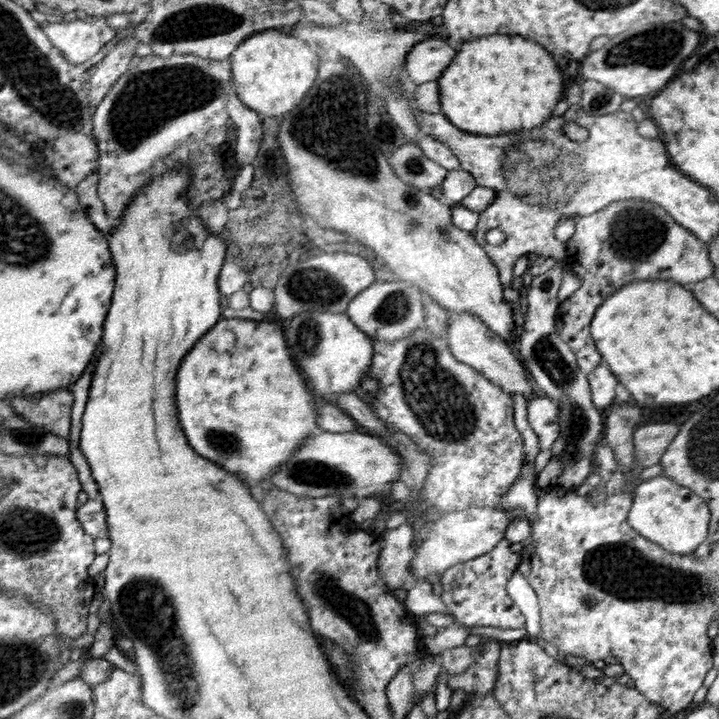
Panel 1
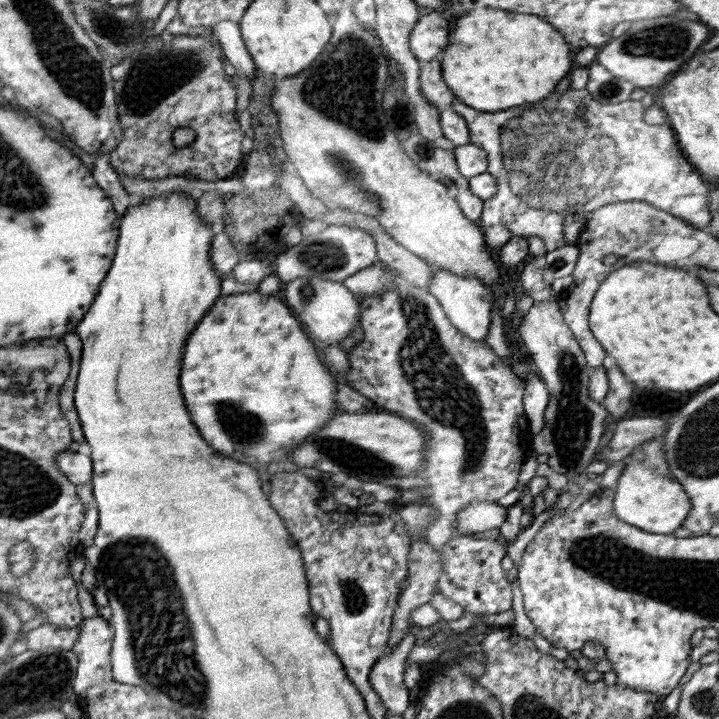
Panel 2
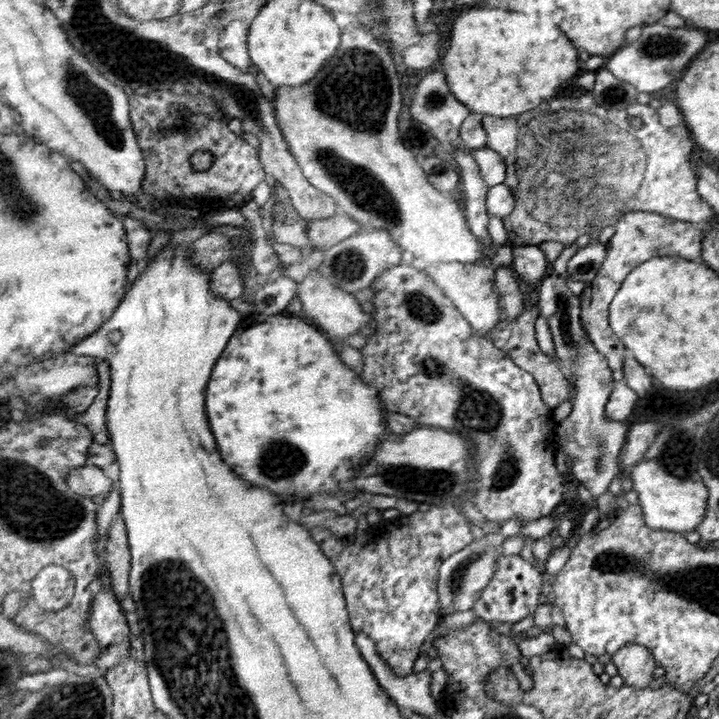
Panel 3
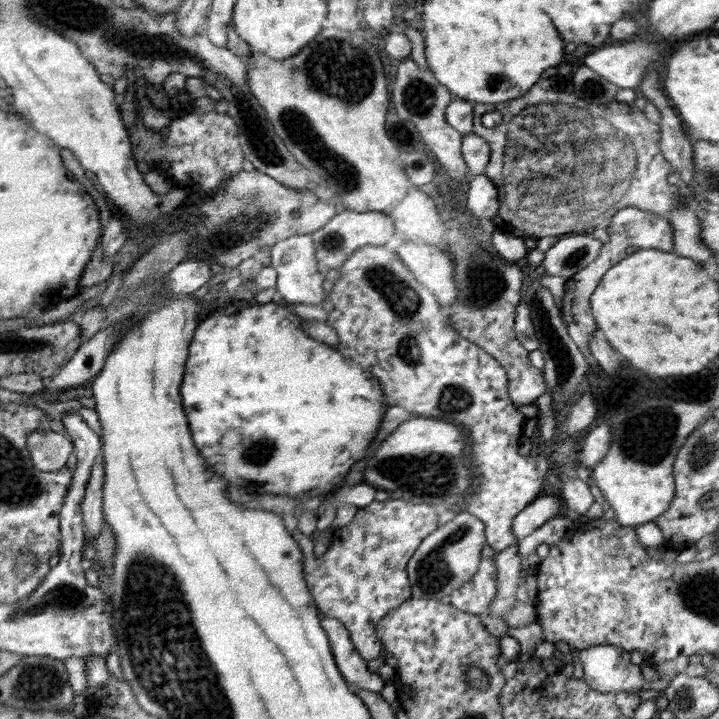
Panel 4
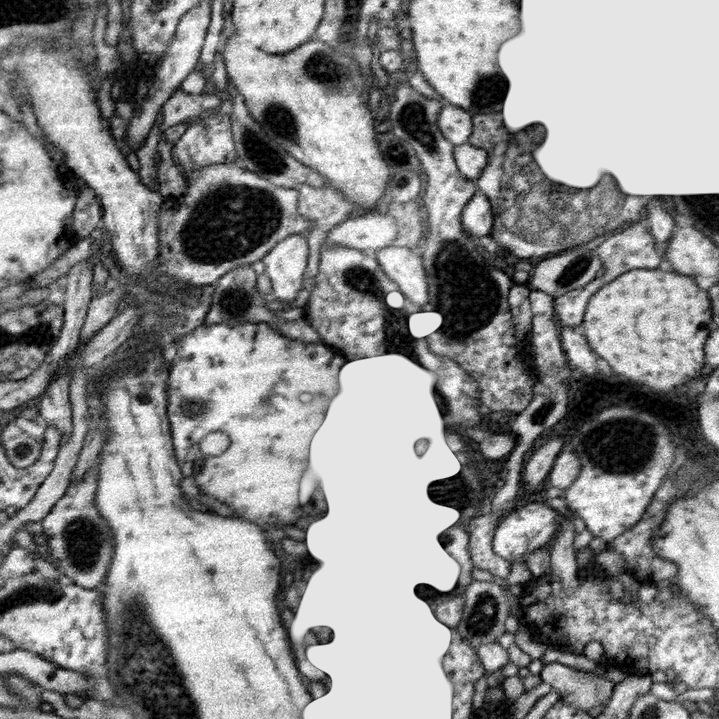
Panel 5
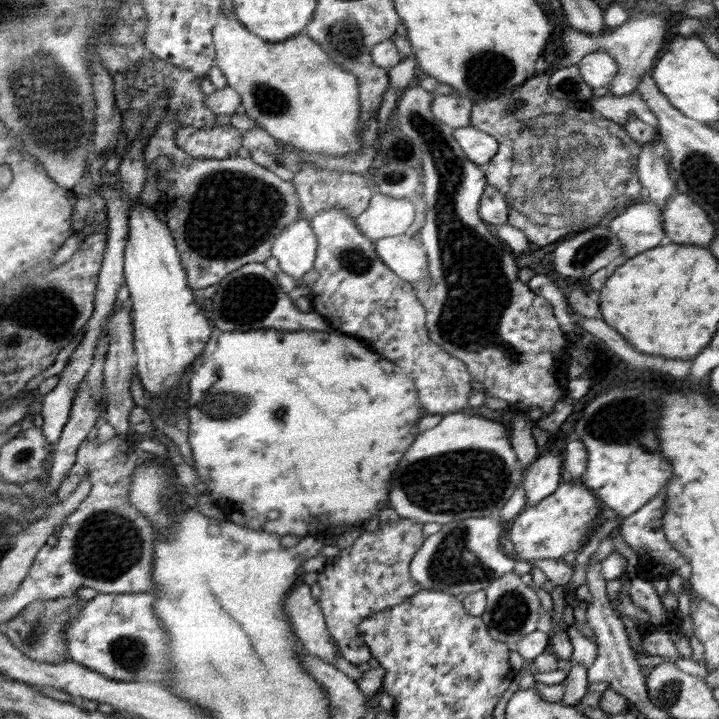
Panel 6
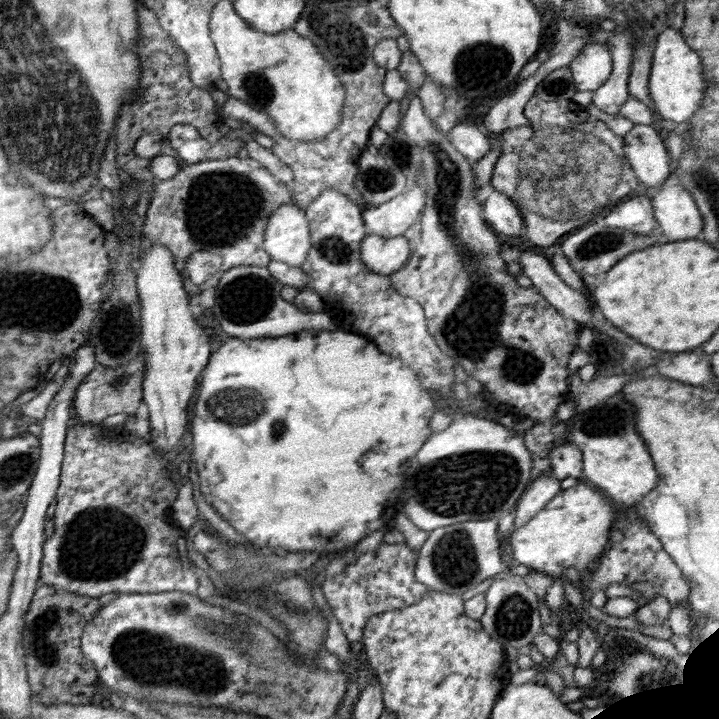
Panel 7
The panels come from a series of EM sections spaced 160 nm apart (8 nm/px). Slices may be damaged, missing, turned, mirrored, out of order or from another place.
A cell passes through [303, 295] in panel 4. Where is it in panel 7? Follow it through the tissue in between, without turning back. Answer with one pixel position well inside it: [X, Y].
[287, 240]

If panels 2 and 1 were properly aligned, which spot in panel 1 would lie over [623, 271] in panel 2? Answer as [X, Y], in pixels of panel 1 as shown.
[619, 282]

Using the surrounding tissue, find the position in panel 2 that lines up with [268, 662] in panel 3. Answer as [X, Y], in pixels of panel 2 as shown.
[234, 644]

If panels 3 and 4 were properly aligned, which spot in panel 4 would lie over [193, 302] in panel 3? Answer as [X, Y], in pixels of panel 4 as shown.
[173, 281]

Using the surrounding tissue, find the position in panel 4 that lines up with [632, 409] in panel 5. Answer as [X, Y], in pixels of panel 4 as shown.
[648, 389]

